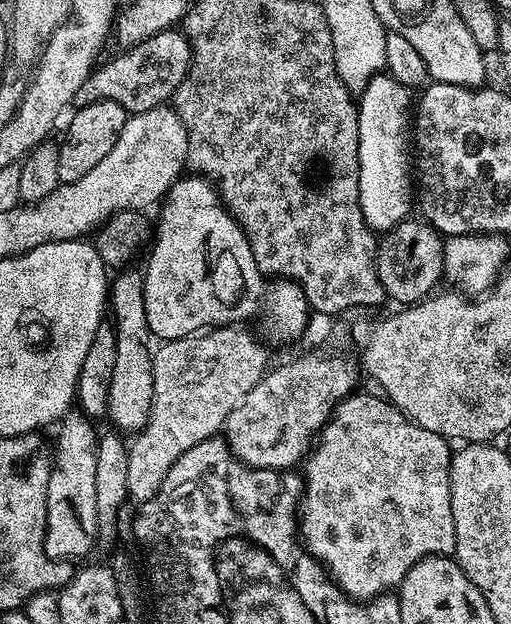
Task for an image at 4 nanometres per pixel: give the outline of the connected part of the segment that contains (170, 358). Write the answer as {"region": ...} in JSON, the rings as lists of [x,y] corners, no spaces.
{"region":[[[240,324],[208,328],[187,338],[164,342],[161,350],[155,351],[154,400],[148,423],[128,446],[128,492],[137,503],[158,492],[166,472],[182,452],[190,452],[194,444],[223,431],[230,412],[269,369],[267,348],[244,328]]]}

